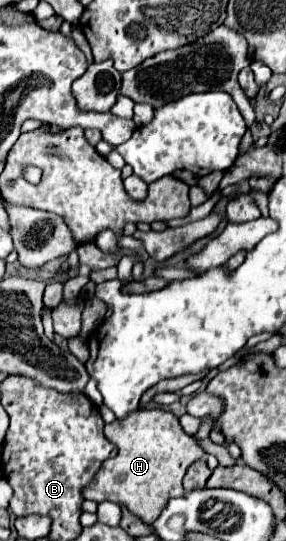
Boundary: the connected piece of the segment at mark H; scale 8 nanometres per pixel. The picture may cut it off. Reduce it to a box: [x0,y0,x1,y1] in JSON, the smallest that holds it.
[84,409,204,523]

